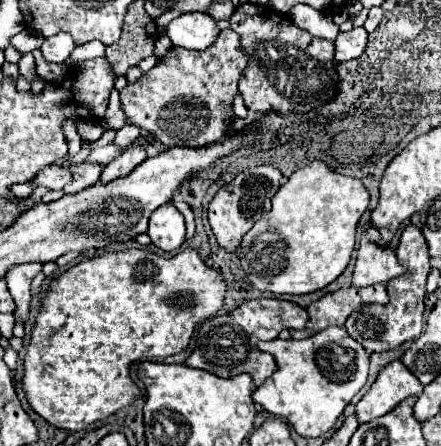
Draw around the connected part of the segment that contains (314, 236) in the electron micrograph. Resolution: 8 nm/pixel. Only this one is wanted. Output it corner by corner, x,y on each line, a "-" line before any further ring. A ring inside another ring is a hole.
324,162
296,170
272,198
272,208
242,238
238,258
248,282
272,294
310,294
326,288
348,266
356,224
370,200
356,178
332,172

